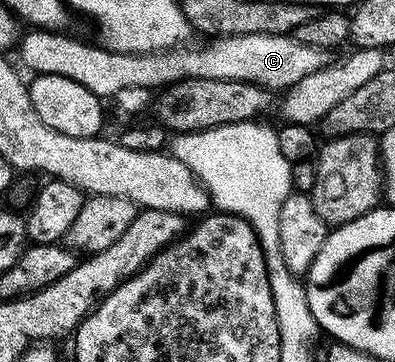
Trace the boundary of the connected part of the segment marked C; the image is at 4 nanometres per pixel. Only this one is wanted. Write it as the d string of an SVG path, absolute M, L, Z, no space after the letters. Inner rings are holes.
M43 30L25 31L18 41L21 62L29 68L29 73L42 76L58 74L62 78L70 78L70 82L78 82L78 86L101 98L114 98L120 90L131 88L160 90L173 85L181 78L241 80L269 90L287 90L302 78L322 70L330 63L329 53L325 49L302 46L302 42L298 42L290 34L221 36L209 39L204 42L208 44L202 45L201 48L181 47L151 54L118 52L99 43L86 44L68 35Z

